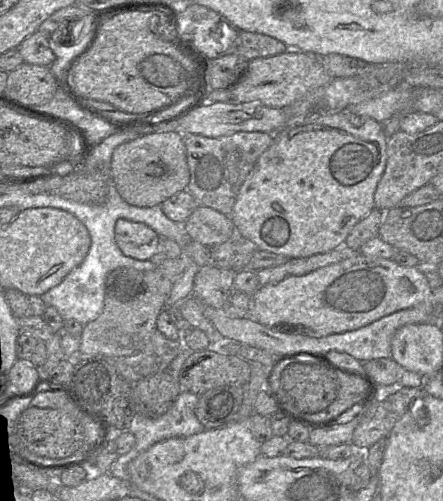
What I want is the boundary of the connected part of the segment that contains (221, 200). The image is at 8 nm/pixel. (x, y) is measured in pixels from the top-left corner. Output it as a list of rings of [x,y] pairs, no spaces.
[[[237,132],[217,138],[198,134],[184,135],[190,173],[187,190],[193,195],[198,206],[210,207],[230,216],[243,181],[272,142],[273,134],[266,132]]]

